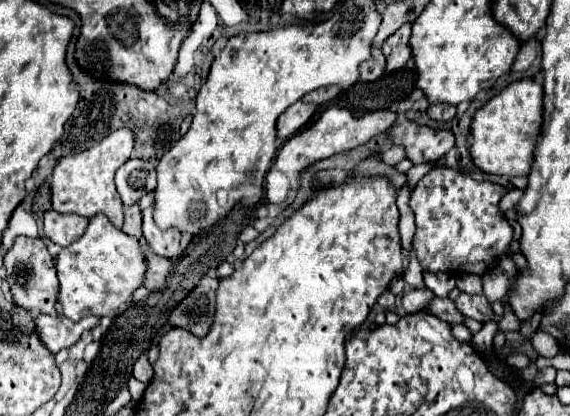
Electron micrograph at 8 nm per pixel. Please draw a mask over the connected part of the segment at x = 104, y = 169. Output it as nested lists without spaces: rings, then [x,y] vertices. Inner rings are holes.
[[[122,127],[86,151],[60,157],[52,173],[52,209],[58,213],[76,213],[88,219],[96,213],[104,213],[116,227],[122,227],[122,201],[114,185],[114,173],[124,161],[130,159],[132,147],[134,131]]]

